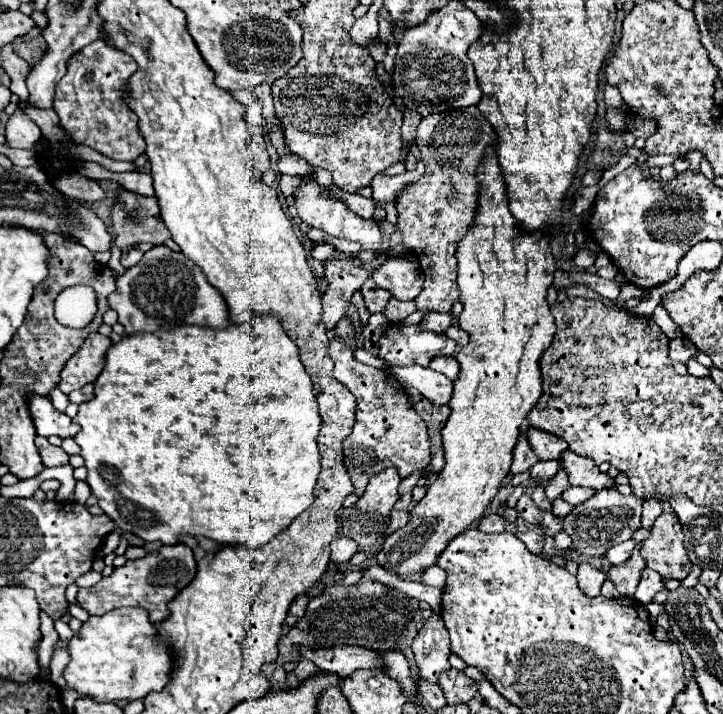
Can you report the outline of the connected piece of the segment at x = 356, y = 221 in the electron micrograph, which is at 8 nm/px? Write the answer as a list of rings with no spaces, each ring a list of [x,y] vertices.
[[[311,174],[305,176],[305,184],[295,192],[295,208],[297,208],[297,214],[301,216],[303,222],[307,222],[309,226],[319,228],[335,238],[345,238],[345,240],[357,242],[363,248],[377,248],[381,242],[381,232],[379,232],[379,226],[375,220],[359,218],[355,212],[351,212],[347,208],[345,202],[341,202],[339,198],[333,198],[327,190],[317,186],[315,178]]]

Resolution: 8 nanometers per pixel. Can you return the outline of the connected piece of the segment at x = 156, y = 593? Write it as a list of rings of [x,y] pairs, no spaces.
[[[185,544],[163,546],[159,552],[151,552],[139,560],[127,560],[125,566],[115,568],[111,576],[101,578],[91,588],[81,588],[77,594],[77,604],[85,608],[89,614],[105,614],[113,608],[121,606],[137,606],[149,612],[149,620],[159,624],[169,616],[167,602],[175,598],[179,590],[183,590],[195,576],[195,558],[193,550]]]

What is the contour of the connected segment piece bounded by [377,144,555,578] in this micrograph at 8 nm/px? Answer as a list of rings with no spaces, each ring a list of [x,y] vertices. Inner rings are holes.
[[[495,144],[485,152],[483,164],[479,168],[481,196],[479,196],[479,216],[475,216],[475,224],[471,232],[465,236],[463,244],[459,244],[457,260],[459,260],[459,290],[463,312],[459,316],[459,326],[469,334],[469,344],[455,354],[461,372],[455,380],[453,398],[449,402],[451,416],[441,430],[443,450],[445,450],[445,466],[439,472],[437,480],[427,488],[427,494],[415,508],[409,512],[409,522],[403,526],[403,546],[397,546],[397,564],[389,560],[389,554],[379,552],[377,562],[387,572],[393,572],[401,578],[423,572],[433,566],[441,556],[443,548],[465,532],[473,522],[481,520],[487,506],[499,492],[501,482],[507,476],[511,466],[511,456],[515,442],[519,438],[519,426],[527,418],[529,410],[541,398],[541,372],[539,372],[539,356],[549,348],[555,336],[555,320],[549,312],[547,304],[547,288],[553,282],[555,260],[551,254],[549,238],[537,234],[525,234],[517,228],[515,218],[509,214],[505,182],[501,170],[495,160]]]

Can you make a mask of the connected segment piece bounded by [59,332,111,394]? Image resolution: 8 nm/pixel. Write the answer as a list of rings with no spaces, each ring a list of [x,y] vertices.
[[[93,332],[85,338],[81,348],[67,360],[65,368],[61,370],[61,382],[59,388],[69,394],[77,388],[81,388],[87,382],[93,382],[103,366],[103,358],[107,348],[111,346],[111,340],[99,332]]]

